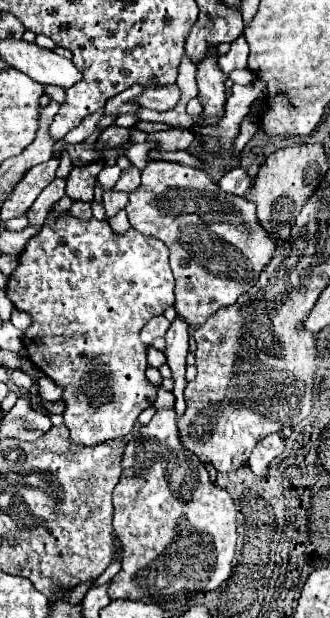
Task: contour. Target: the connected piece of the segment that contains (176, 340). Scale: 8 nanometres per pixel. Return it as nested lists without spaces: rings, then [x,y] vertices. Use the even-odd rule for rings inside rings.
[[[174,320],[168,334],[164,336],[166,340],[166,348],[164,348],[164,354],[166,354],[166,364],[170,366],[172,370],[172,380],[174,380],[174,390],[172,394],[176,396],[176,416],[182,418],[184,416],[184,410],[186,410],[186,402],[184,402],[184,388],[186,388],[186,378],[184,378],[184,372],[186,372],[186,354],[188,354],[188,328],[184,324],[184,320]]]

